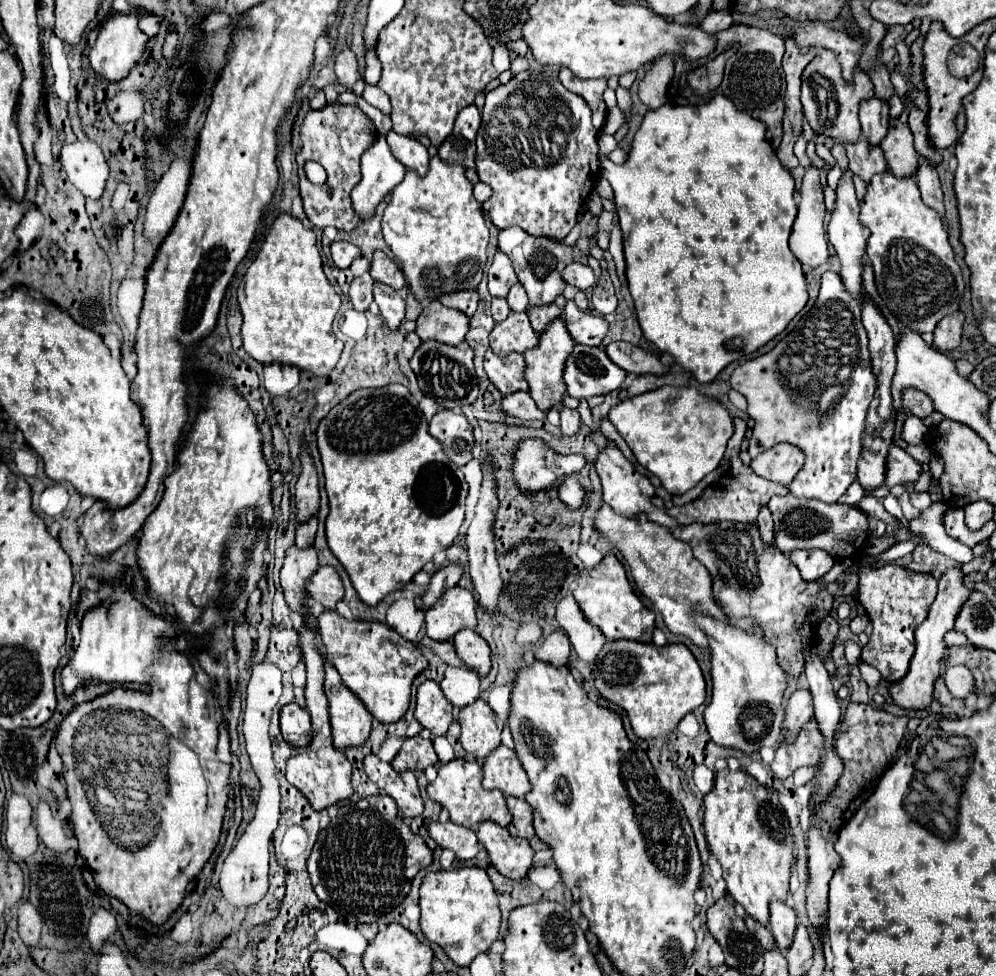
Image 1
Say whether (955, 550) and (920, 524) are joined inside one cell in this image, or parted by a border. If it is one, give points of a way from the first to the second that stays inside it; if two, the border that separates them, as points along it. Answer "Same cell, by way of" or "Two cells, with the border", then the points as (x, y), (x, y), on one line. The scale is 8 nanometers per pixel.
Same cell, by way of (938, 536)

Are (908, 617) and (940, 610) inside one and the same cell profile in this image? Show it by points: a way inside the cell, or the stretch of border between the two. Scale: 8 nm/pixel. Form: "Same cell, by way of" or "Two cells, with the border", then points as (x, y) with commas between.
Two cells, with the border (915, 636), (915, 628), (918, 626), (918, 623), (923, 623), (925, 618), (927, 618), (931, 604), (934, 602), (934, 597), (936, 597), (938, 591)

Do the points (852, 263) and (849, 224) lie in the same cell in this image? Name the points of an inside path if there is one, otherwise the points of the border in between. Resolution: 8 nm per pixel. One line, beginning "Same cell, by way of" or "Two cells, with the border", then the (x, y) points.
Same cell, by way of (852, 244)

